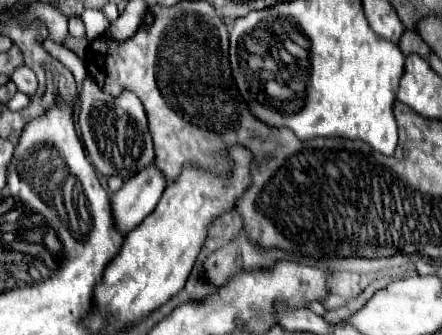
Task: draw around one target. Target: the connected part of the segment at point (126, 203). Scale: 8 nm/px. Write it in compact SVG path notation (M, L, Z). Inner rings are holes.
M156 165L140 171L136 177L126 181L120 191L112 193L110 205L114 225L124 235L132 231L146 215L150 215L164 191L164 177Z

